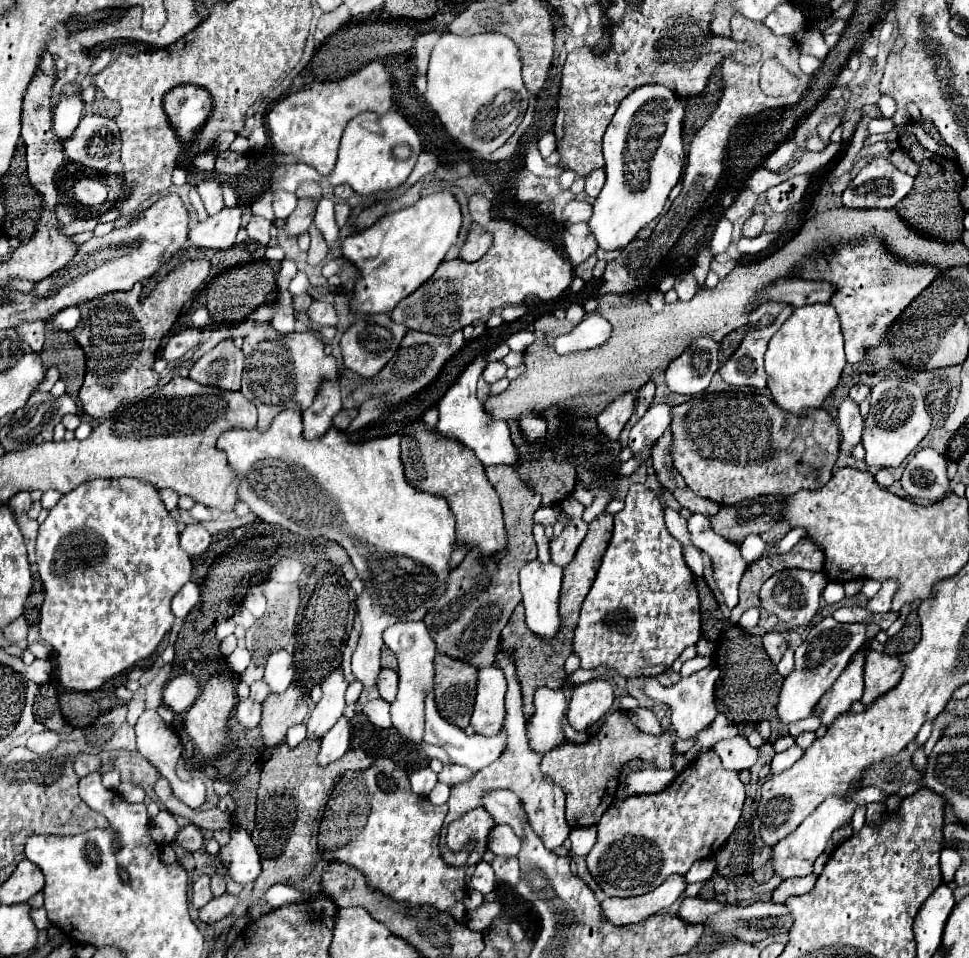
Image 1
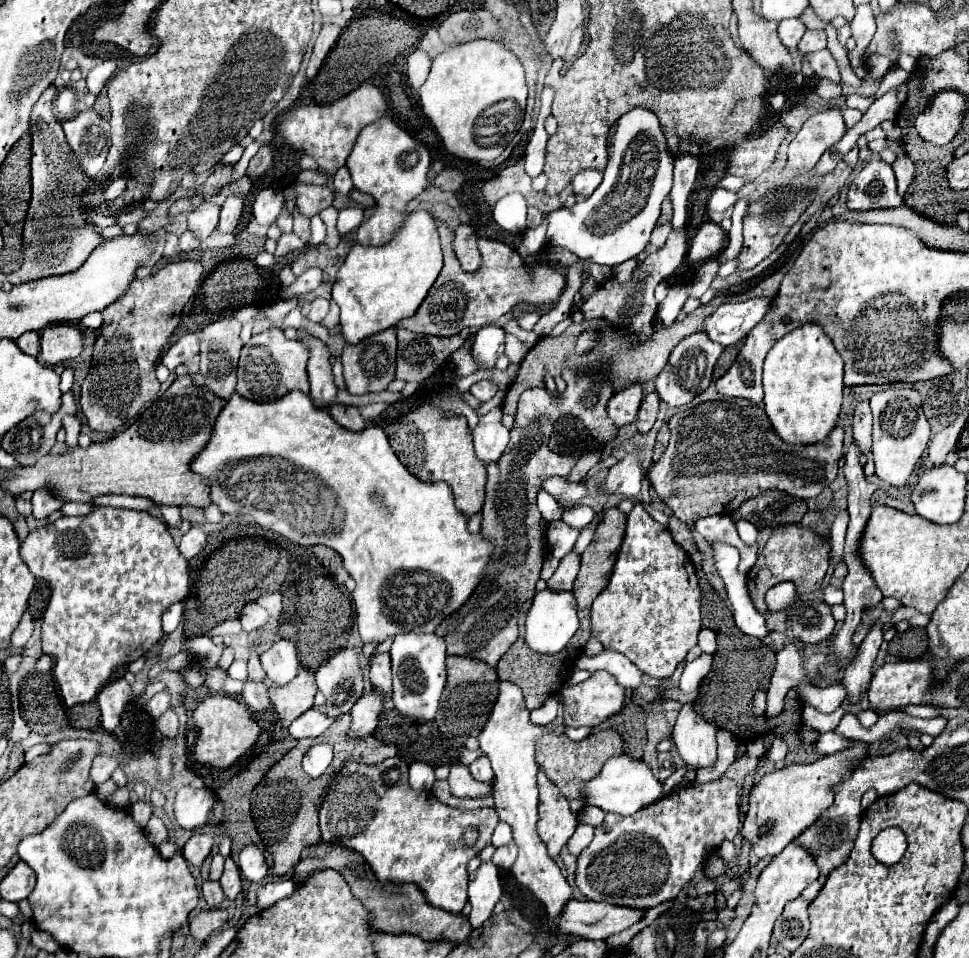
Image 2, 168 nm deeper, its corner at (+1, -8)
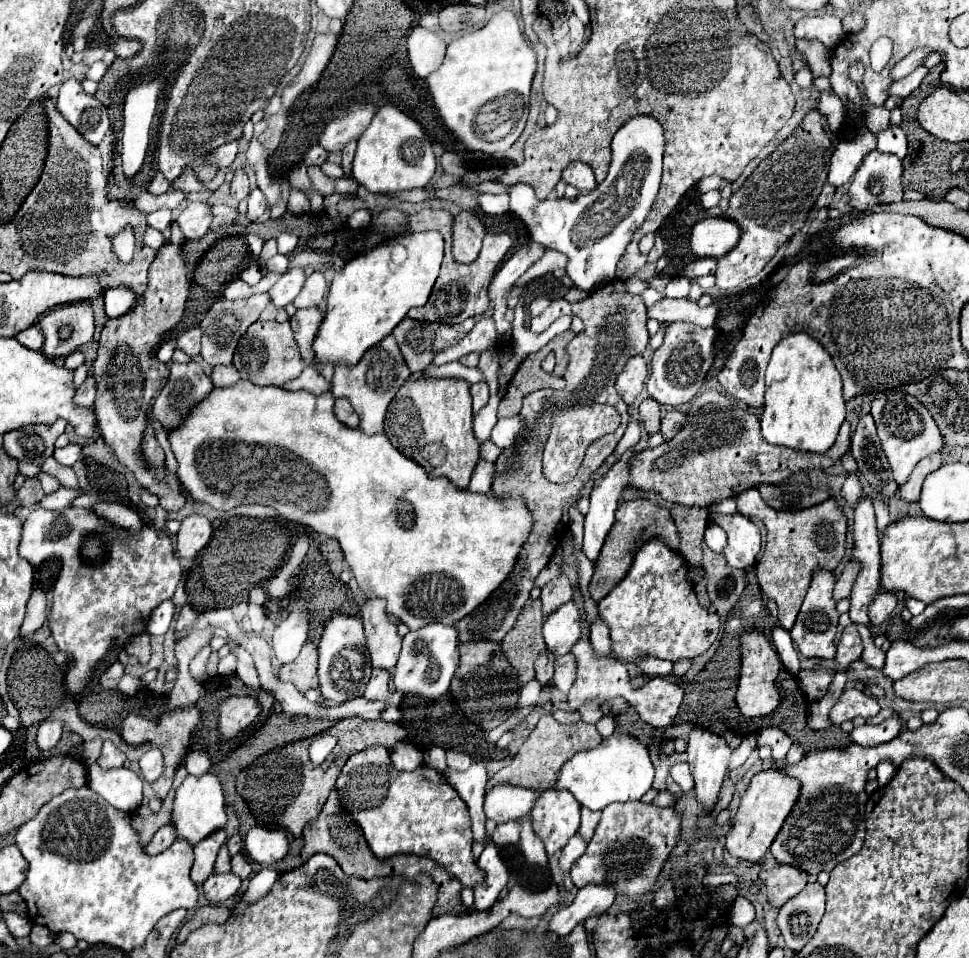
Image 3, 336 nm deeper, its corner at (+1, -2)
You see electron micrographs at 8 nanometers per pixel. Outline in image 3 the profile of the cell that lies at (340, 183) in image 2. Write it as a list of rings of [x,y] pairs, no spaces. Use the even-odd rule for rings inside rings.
[[[356,141],[348,143],[348,145],[342,149],[342,169],[344,169],[344,175],[346,175],[346,177],[348,177],[348,175],[350,175],[350,171],[352,171],[354,151],[356,151]]]

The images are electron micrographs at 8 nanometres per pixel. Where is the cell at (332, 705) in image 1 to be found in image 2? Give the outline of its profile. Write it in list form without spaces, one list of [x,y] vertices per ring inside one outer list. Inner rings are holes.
[[[344,649],[330,657],[322,667],[316,669],[318,691],[326,697],[326,715],[336,719],[352,709],[362,697],[364,673],[358,663],[358,653]]]

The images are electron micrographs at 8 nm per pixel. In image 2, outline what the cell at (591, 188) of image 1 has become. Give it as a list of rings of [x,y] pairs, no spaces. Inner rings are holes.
[[[582,171],[572,179],[574,193],[584,197],[584,199],[590,197],[600,183],[602,183],[602,173],[600,171]]]

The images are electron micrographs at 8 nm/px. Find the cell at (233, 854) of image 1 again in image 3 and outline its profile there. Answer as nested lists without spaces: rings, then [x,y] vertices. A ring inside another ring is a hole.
[[[252,827],[244,837],[244,853],[260,865],[272,865],[288,853],[288,833],[280,829]]]

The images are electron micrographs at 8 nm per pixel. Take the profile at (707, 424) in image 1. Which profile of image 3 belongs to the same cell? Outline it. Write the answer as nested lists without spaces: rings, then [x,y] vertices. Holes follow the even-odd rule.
[[[708,389],[692,401],[688,423],[674,439],[662,443],[660,447],[646,449],[638,453],[636,459],[628,461],[632,479],[628,489],[660,493],[662,499],[680,505],[708,507],[718,499],[736,497],[742,491],[762,483],[780,483],[798,471],[826,469],[850,449],[850,439],[850,423],[844,421],[836,443],[826,453],[802,453],[770,445],[760,437],[760,421],[754,413],[732,405],[732,399],[722,395],[718,389]]]

